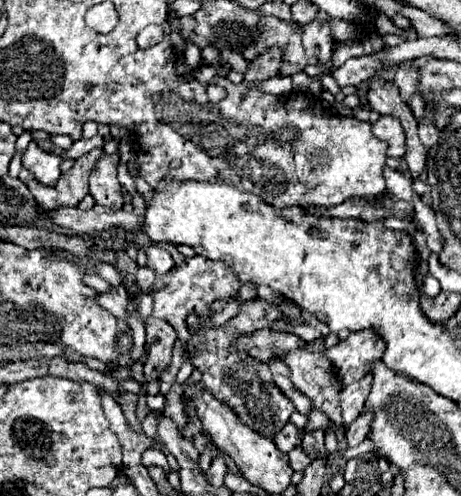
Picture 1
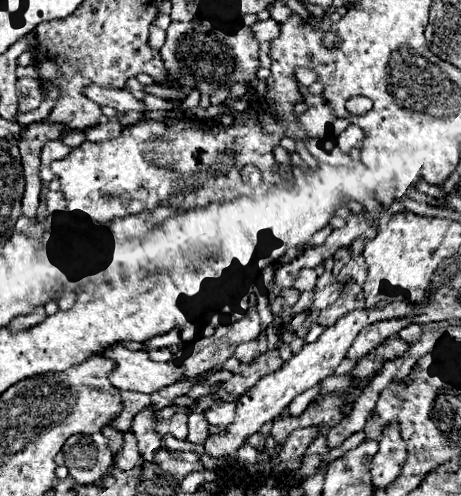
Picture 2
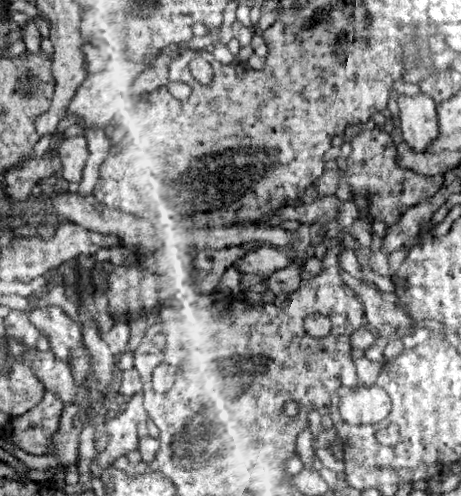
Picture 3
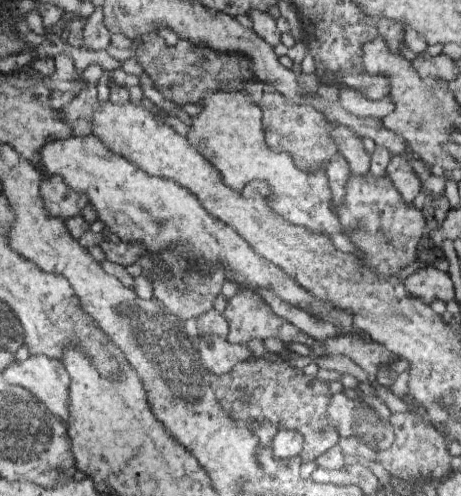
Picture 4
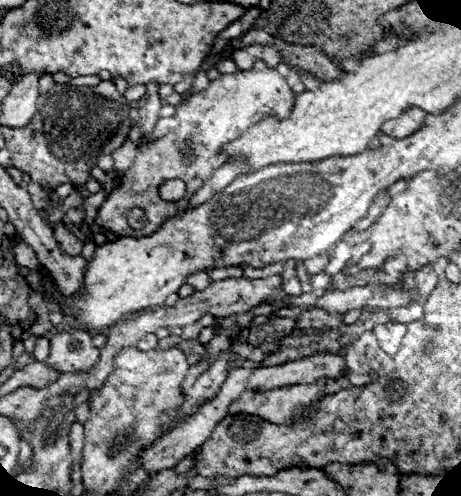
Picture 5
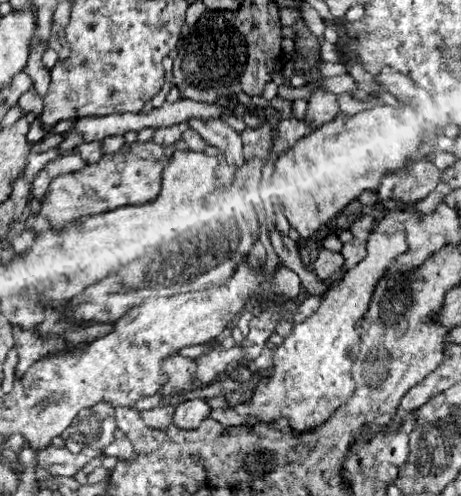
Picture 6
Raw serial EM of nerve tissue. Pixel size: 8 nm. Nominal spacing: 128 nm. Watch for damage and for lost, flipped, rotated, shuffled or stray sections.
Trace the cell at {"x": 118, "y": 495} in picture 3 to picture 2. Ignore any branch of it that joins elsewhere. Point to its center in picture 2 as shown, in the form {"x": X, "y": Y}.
{"x": 277, "y": 392}

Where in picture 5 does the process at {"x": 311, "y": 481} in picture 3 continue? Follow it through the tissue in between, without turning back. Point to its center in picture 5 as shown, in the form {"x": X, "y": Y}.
{"x": 308, "y": 483}

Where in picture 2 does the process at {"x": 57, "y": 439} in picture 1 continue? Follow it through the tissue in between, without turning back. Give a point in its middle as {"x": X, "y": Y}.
{"x": 439, "y": 414}

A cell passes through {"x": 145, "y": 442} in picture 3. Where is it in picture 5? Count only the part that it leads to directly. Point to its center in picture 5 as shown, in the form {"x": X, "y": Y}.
{"x": 390, "y": 338}

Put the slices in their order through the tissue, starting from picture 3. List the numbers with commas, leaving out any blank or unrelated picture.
3, 1, 2, 5, 6, 4

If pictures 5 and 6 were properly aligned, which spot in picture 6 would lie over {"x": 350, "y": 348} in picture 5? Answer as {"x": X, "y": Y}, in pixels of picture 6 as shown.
{"x": 255, "y": 399}

